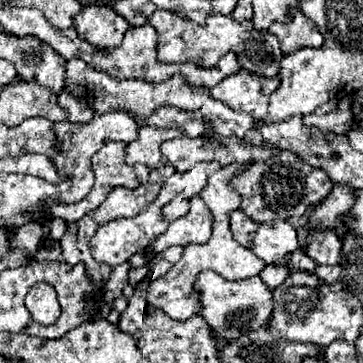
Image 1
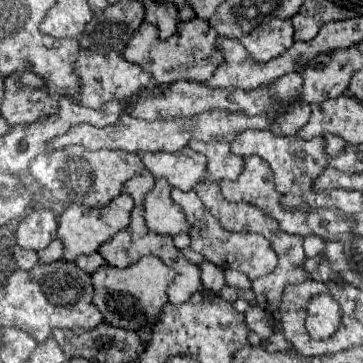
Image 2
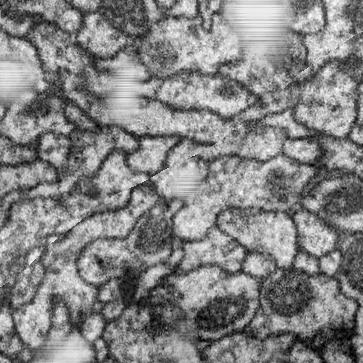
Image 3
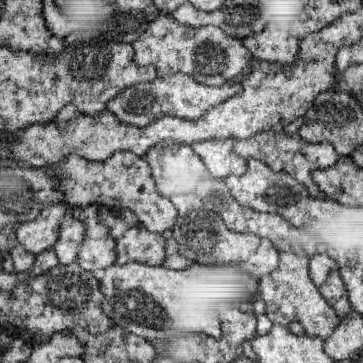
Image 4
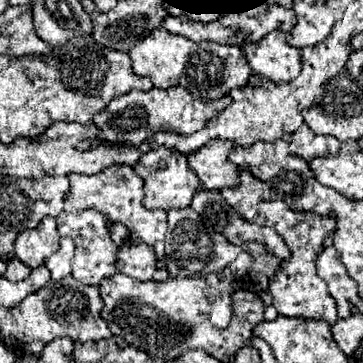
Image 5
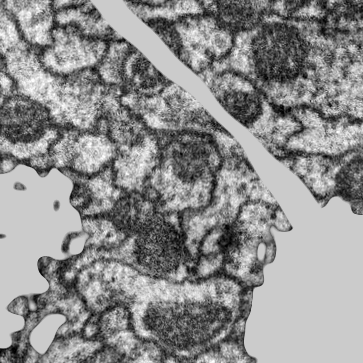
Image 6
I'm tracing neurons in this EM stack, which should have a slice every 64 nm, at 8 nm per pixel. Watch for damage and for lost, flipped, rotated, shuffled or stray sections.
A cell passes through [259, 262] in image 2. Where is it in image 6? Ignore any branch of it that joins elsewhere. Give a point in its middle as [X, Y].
[156, 251]

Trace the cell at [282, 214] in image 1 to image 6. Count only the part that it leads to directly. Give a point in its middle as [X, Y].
[234, 183]

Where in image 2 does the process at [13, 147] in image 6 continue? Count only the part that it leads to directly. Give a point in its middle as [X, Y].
[345, 117]

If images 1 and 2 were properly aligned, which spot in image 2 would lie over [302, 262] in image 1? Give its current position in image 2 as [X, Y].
[57, 248]

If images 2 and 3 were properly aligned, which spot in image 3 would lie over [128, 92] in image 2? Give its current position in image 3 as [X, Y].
[243, 86]

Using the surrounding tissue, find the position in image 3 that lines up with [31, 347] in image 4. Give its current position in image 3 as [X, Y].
[322, 353]

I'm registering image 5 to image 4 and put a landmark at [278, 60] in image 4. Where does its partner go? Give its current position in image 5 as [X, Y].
[273, 71]

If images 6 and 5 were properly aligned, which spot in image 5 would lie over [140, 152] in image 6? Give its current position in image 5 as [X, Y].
[210, 156]

